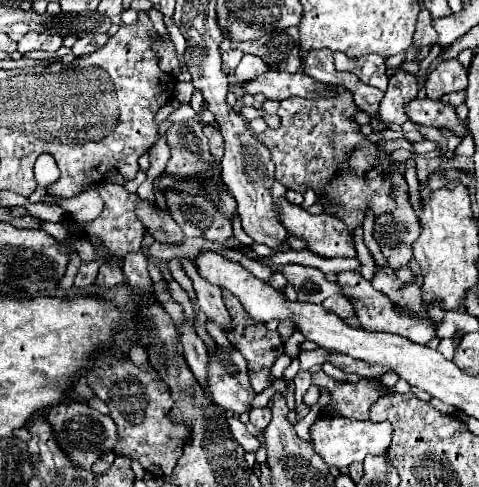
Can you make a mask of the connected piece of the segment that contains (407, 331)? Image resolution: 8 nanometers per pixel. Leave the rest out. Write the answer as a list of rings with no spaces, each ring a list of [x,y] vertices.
[[[356,271],[340,273],[338,275],[338,285],[342,287],[348,301],[354,305],[354,311],[356,311],[358,321],[360,321],[362,327],[388,331],[388,333],[398,333],[398,335],[408,335],[408,339],[412,339],[412,341],[430,341],[432,337],[436,337],[436,325],[430,319],[424,319],[424,317],[420,319],[420,317],[402,313],[382,291],[376,291],[370,285],[370,281],[366,281],[360,273],[356,273]]]

